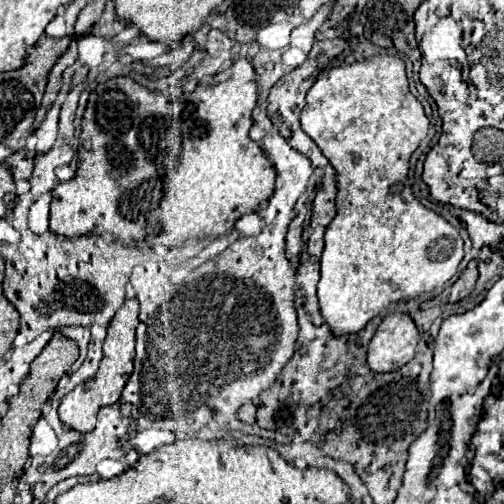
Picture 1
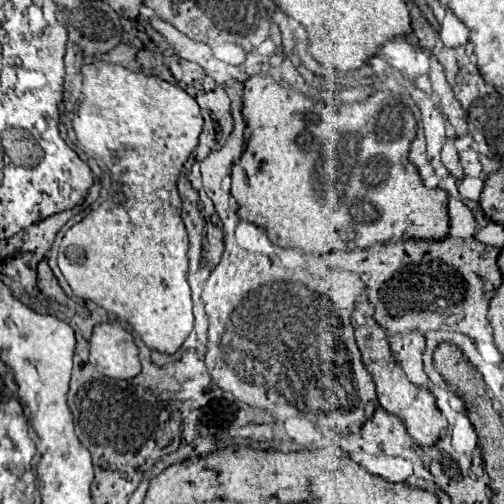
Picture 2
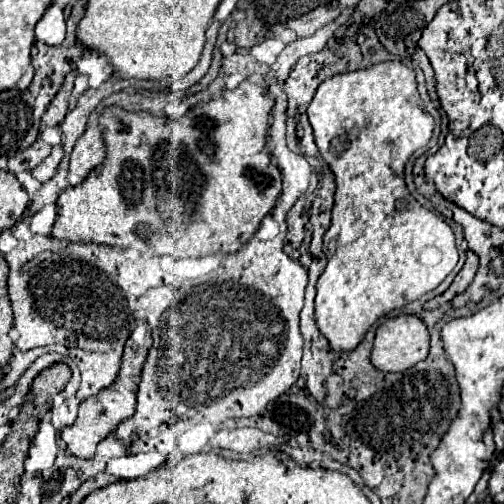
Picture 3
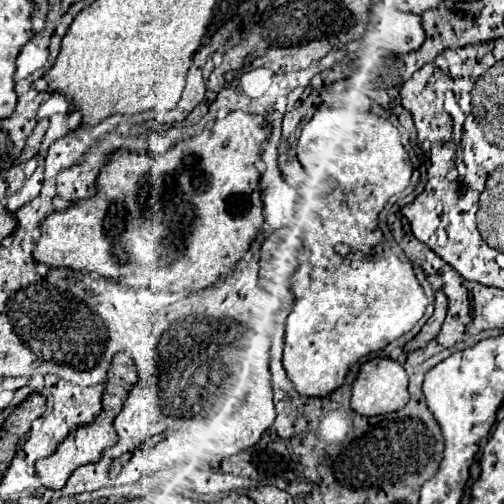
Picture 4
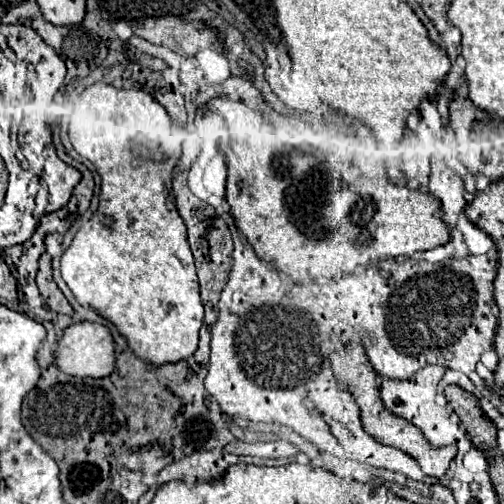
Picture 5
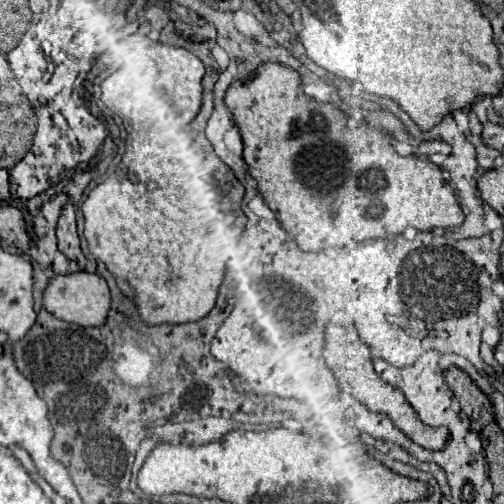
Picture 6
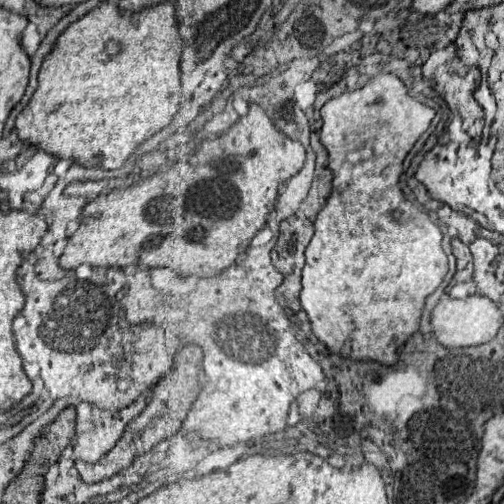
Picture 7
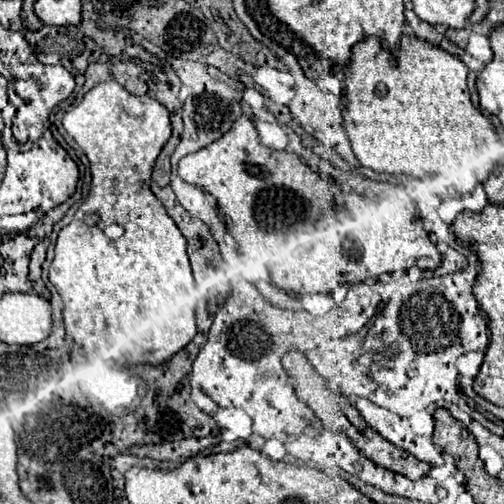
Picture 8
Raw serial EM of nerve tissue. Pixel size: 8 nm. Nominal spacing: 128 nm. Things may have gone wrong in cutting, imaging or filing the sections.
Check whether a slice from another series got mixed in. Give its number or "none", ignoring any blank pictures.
none

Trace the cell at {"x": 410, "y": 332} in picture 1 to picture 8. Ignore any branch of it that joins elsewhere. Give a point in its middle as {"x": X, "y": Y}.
{"x": 16, "y": 318}

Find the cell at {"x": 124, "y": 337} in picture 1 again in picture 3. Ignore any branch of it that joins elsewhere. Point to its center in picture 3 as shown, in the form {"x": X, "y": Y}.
{"x": 97, "y": 417}

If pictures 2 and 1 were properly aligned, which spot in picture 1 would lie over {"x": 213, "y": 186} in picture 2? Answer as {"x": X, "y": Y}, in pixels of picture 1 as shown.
{"x": 297, "y": 186}

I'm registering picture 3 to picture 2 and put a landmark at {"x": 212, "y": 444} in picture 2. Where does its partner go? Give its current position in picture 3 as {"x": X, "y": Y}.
{"x": 292, "y": 451}

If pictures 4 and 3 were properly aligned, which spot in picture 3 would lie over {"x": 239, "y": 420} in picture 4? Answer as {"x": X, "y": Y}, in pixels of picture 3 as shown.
{"x": 273, "y": 379}

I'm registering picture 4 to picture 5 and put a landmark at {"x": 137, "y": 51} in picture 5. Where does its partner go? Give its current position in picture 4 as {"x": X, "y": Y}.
{"x": 337, "y": 72}

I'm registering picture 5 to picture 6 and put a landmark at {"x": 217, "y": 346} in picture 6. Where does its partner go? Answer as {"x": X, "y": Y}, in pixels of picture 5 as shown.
{"x": 207, "y": 383}

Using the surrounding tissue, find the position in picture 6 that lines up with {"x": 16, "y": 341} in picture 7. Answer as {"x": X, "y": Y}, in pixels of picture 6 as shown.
{"x": 500, "y": 310}

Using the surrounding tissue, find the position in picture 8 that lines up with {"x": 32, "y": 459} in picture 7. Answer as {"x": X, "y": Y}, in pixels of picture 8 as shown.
{"x": 483, "y": 457}

